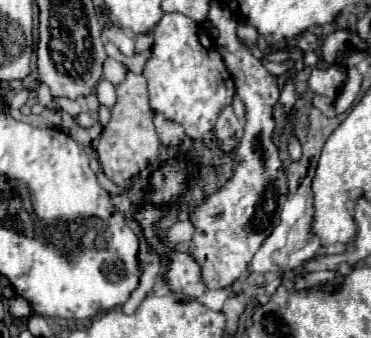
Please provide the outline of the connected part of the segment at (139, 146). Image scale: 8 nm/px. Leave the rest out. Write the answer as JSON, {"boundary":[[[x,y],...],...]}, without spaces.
{"boundary":[[[127,71],[127,77],[119,85],[115,85],[115,93],[117,93],[117,103],[113,105],[111,119],[105,125],[95,149],[99,155],[99,163],[103,167],[103,173],[113,183],[125,189],[129,185],[129,177],[139,173],[151,159],[157,157],[159,137],[153,127],[153,111],[149,105],[147,83],[143,73]]]}

